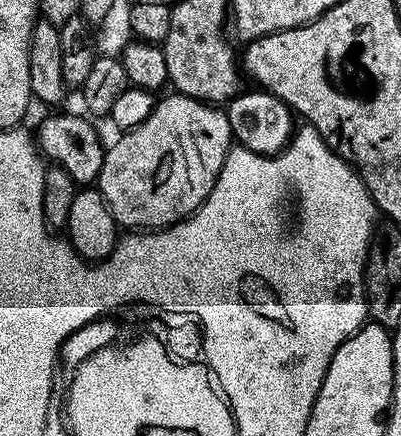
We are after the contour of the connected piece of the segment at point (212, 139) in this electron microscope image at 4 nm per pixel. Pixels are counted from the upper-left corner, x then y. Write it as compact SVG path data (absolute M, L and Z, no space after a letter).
M174 92L171 93L171 95L171 98L166 98L163 102L161 99L161 101L155 105L154 110L148 116L148 120L144 120L144 124L125 131L121 136L118 136L122 138L115 140L114 147L111 145L109 149L107 149L106 159L100 168L100 176L96 183L96 189L104 196L104 200L112 212L112 216L117 220L119 227L165 228L173 226L174 223L182 221L183 218L190 217L212 192L212 188L220 176L220 168L224 164L227 154L229 154L232 149L232 135L230 133L230 125L228 124L228 116L226 115L225 109L215 108L213 105L205 102L199 102L197 98L189 98L187 94Z

